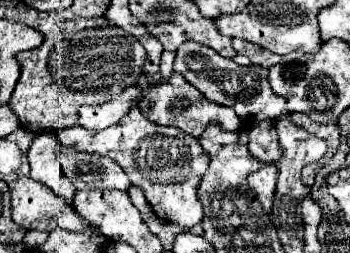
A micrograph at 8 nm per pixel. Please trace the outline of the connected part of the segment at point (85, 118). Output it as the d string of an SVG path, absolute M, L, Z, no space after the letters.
M132 85L128 91L116 95L116 99L110 99L96 107L80 107L80 119L78 125L86 129L106 129L110 125L116 125L130 109L140 101L142 93Z

